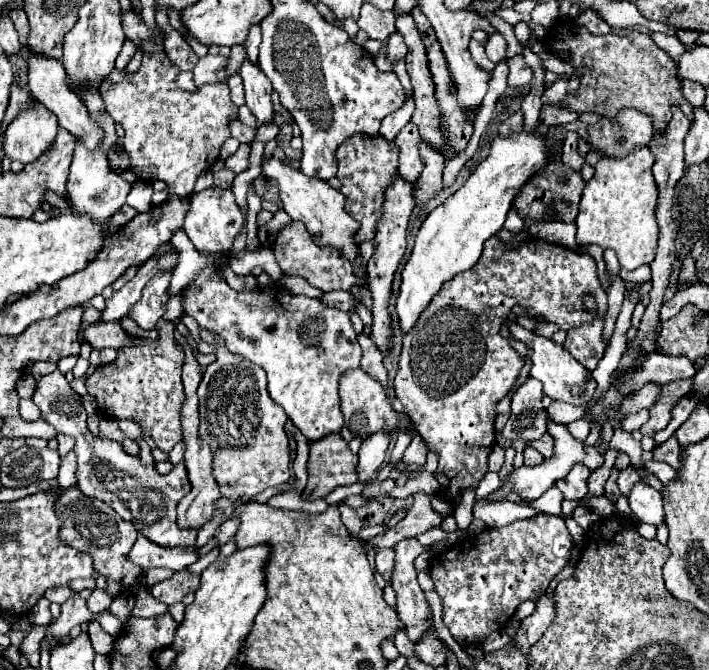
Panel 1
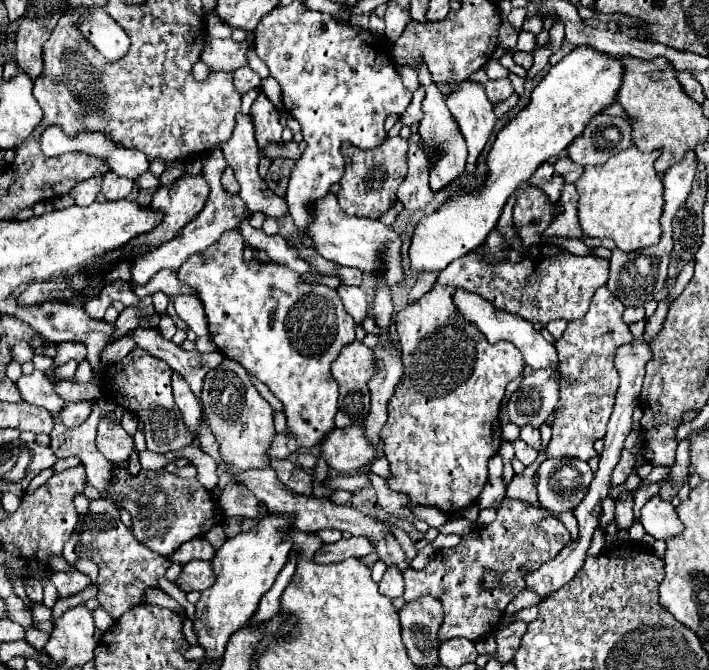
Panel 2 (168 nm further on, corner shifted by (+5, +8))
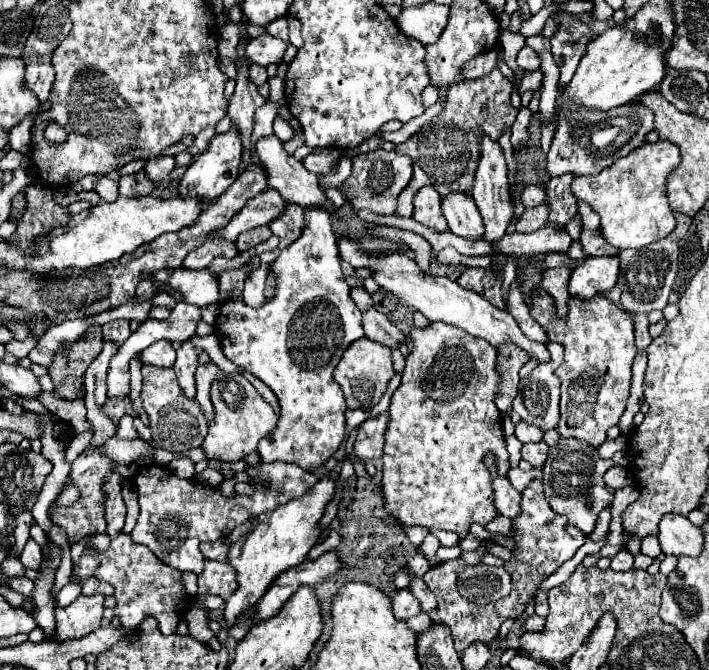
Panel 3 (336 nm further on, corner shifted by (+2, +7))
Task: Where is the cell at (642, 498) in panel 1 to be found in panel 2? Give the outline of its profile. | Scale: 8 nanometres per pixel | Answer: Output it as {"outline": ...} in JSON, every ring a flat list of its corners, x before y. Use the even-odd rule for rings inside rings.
{"outline":[[660,494,652,496,642,506,640,522,648,534,662,540,668,540,670,536,676,536,678,532,682,532,682,524,680,524,680,518,676,516,676,508,672,506,672,502,662,500]]}

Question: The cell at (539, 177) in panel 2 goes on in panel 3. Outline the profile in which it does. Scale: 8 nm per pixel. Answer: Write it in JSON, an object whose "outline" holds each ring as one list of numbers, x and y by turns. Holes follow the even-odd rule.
{"outline":[[547,203,533,207,533,209,525,209,525,213,521,215,521,219,515,225,517,233,533,233,533,231,541,229,547,223,547,217,549,217]]}

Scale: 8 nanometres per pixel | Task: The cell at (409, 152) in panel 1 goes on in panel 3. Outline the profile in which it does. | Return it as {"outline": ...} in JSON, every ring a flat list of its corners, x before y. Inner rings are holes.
{"outline":[[421,189,421,193,417,193,413,219,439,233,447,231,447,221,441,213,441,197,437,197,435,189]]}

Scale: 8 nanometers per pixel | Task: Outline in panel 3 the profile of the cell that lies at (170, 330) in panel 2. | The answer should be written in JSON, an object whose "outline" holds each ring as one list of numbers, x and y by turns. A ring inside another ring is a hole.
{"outline":[[159,341,159,343,149,345,141,353,141,357,145,363,157,365,157,367,173,367,175,365,175,349,167,341]]}

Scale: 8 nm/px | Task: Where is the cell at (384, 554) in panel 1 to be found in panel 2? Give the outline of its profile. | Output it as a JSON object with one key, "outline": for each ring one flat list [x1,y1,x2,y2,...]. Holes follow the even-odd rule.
{"outline":[[390,564,386,566,386,572,380,580,380,592,386,594,388,598,394,598,394,596,402,596,404,592,404,580,402,580,402,572,396,564]]}

